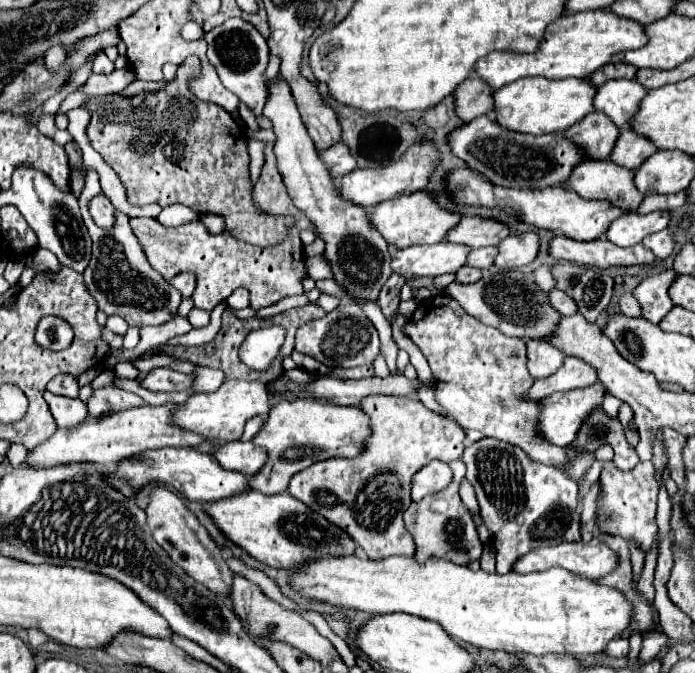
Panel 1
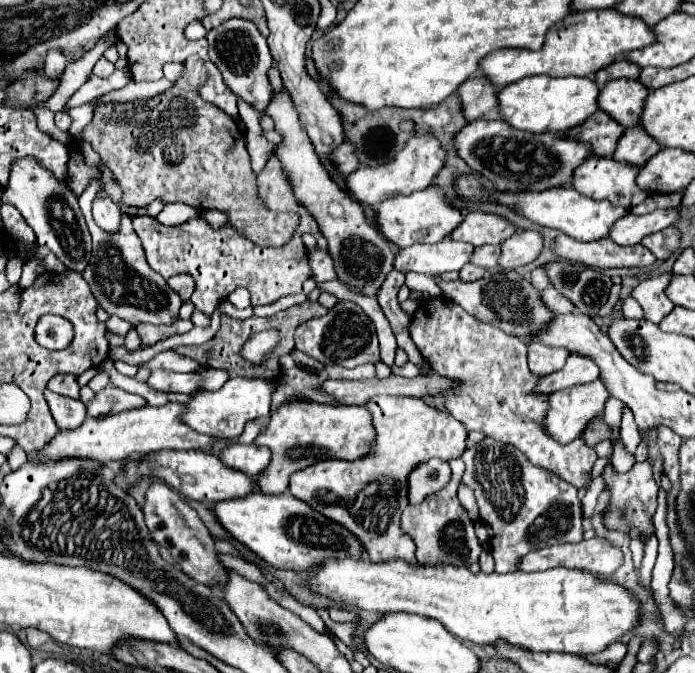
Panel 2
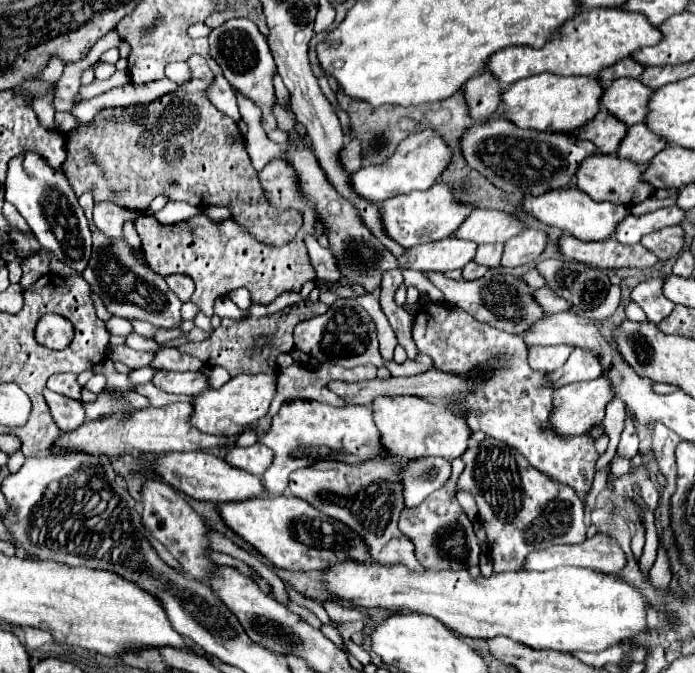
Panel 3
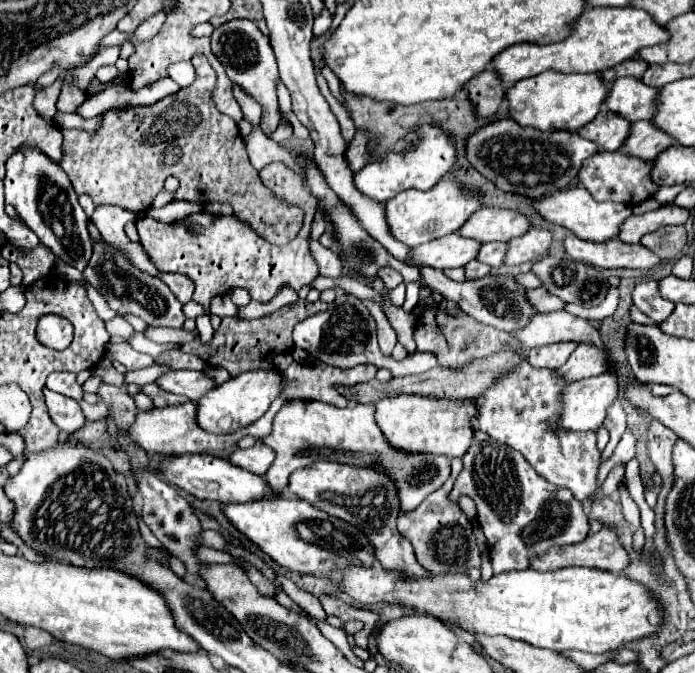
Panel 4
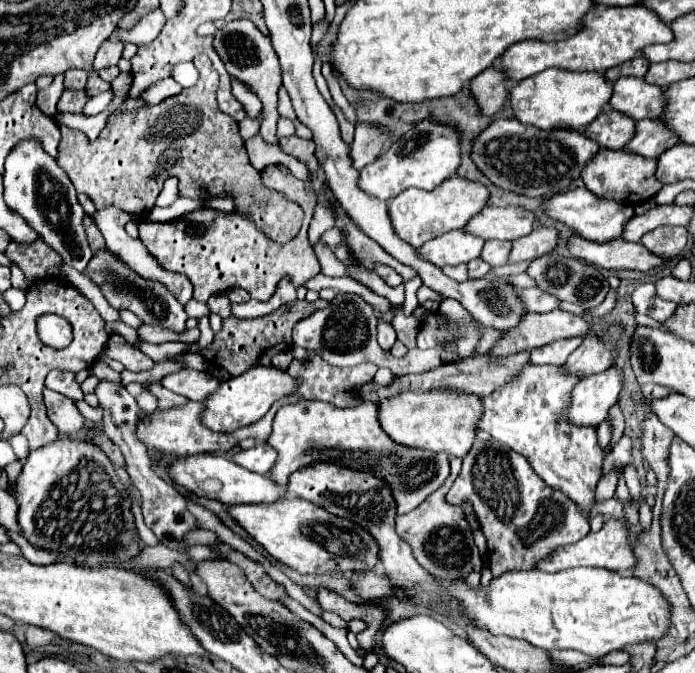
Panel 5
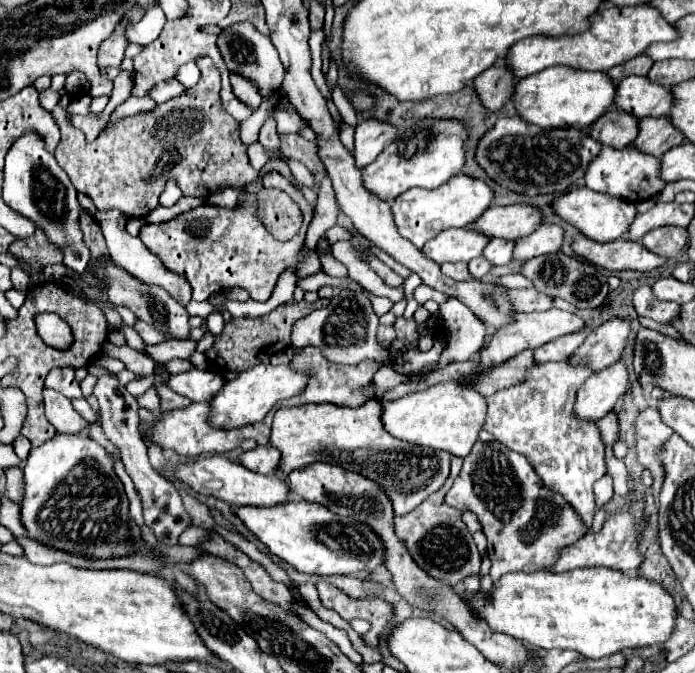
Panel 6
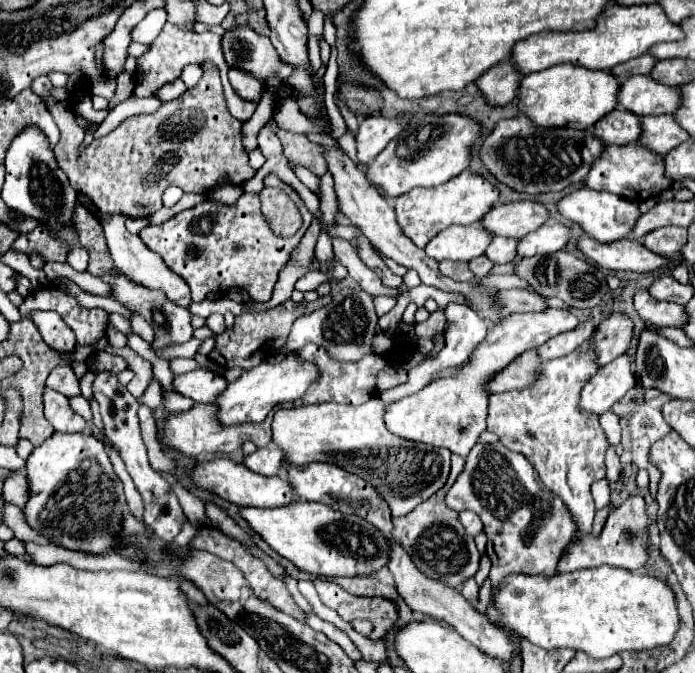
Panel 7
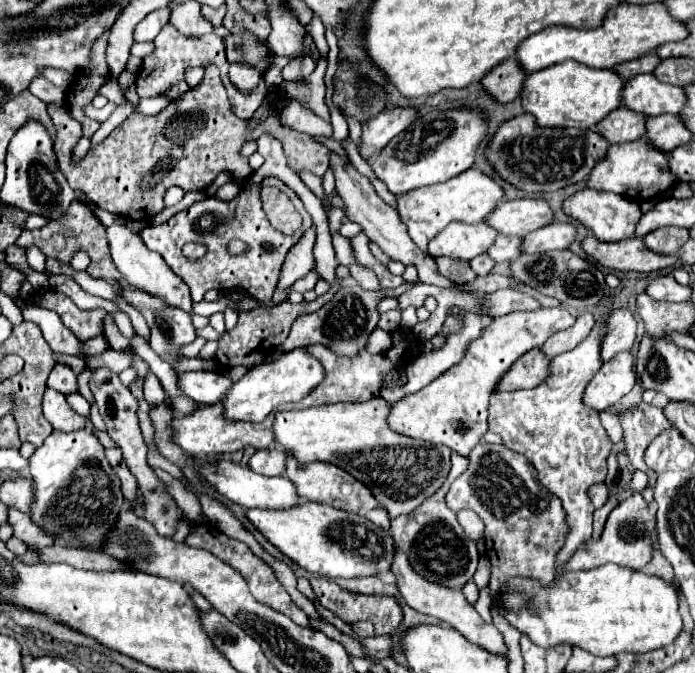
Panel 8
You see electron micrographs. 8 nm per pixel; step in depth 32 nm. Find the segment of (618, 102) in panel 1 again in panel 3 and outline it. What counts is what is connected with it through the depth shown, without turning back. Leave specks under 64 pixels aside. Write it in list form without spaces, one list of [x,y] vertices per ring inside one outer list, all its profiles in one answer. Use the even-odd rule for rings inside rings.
[[[618,78],[604,90],[602,106],[632,126],[644,122],[644,116],[648,116],[648,96],[652,96],[652,92],[652,88],[644,86],[636,78]]]

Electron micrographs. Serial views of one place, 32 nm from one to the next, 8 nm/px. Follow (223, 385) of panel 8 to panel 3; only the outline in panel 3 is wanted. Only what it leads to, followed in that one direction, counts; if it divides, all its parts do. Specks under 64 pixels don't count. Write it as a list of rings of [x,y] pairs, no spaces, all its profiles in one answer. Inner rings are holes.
[[[160,370],[152,378],[152,384],[164,392],[172,394],[186,394],[190,398],[200,396],[200,392],[210,388],[208,378],[202,372],[168,372]]]

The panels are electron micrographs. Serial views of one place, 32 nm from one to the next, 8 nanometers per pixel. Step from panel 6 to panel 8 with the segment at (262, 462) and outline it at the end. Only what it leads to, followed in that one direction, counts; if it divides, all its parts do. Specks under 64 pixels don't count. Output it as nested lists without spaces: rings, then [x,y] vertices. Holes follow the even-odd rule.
[[[276,446],[256,450],[248,466],[262,476],[284,476],[286,474],[286,452]]]

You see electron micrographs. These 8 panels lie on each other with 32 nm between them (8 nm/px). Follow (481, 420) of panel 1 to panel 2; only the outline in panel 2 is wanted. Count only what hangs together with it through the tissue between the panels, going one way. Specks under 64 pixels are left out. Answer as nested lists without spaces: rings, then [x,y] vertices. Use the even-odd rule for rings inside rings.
[[[428,298],[420,302],[410,324],[410,336],[422,356],[428,358],[434,372],[460,384],[444,394],[444,406],[468,430],[480,430],[504,444],[512,444],[524,452],[532,464],[556,472],[556,476],[562,476],[578,490],[584,490],[588,482],[592,482],[590,474],[598,458],[594,448],[584,444],[582,438],[560,444],[548,436],[544,426],[540,426],[548,412],[548,396],[544,396],[544,392],[534,392],[540,376],[532,374],[526,364],[522,338],[504,334],[502,330],[476,320],[446,298]]]

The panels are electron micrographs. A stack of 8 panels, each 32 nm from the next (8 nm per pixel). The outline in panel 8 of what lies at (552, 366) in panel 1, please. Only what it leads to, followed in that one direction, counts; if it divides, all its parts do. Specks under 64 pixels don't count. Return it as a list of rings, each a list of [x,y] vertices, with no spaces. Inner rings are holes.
[[[582,310],[576,318],[576,324],[572,324],[572,328],[564,328],[560,332],[554,332],[542,346],[542,350],[548,354],[548,356],[558,356],[566,350],[572,350],[576,348],[592,330],[594,326],[594,316],[590,310]]]

